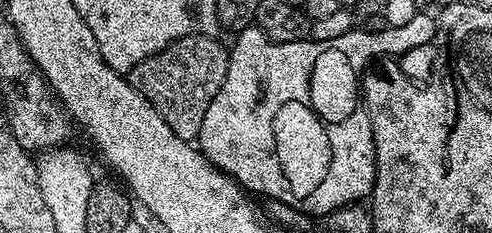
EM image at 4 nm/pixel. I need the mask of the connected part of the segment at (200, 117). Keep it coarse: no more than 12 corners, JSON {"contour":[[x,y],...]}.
{"contour":[[217,36],[176,39],[130,84],[193,142],[228,75]]}

